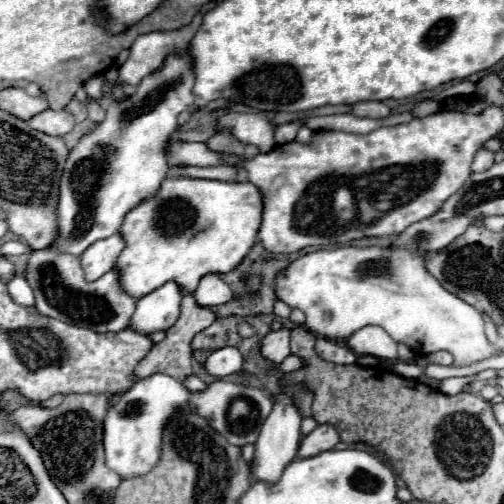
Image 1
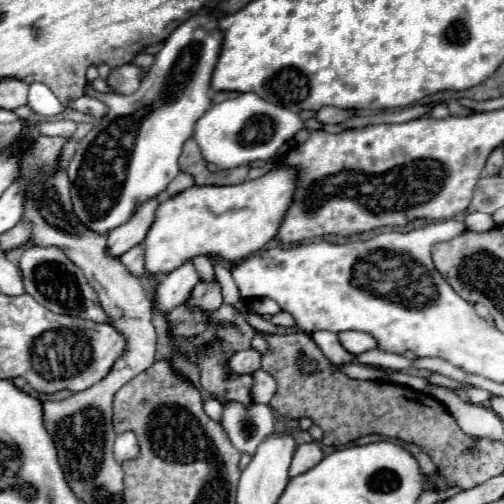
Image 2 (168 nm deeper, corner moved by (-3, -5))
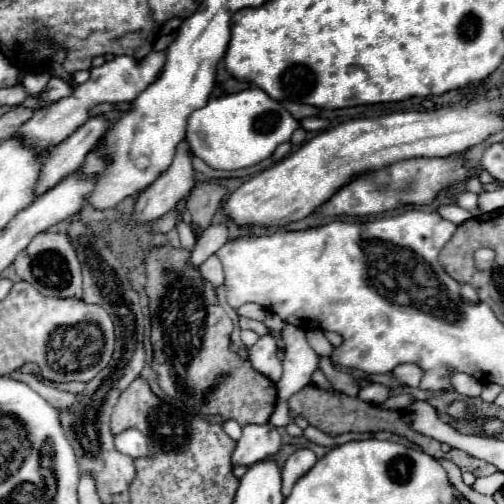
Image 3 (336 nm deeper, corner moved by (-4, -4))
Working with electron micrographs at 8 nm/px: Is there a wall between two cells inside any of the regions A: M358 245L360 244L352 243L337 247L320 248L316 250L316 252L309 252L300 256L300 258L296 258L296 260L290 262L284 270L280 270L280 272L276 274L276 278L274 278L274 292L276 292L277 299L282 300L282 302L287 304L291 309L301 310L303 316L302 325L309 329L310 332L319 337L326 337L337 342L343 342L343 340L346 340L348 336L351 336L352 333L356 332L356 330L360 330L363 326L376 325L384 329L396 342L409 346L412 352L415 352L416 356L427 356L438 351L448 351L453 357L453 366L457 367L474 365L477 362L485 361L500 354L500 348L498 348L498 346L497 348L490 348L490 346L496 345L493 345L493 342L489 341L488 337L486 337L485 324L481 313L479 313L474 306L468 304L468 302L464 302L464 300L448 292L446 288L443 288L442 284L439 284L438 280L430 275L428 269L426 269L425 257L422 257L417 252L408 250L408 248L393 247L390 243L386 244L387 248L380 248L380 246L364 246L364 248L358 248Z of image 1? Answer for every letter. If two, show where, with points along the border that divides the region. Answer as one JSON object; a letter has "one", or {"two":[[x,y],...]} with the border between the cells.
{"A":"one"}

